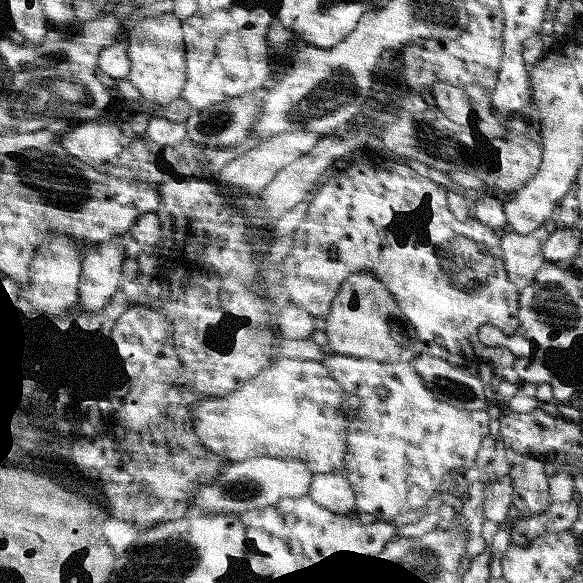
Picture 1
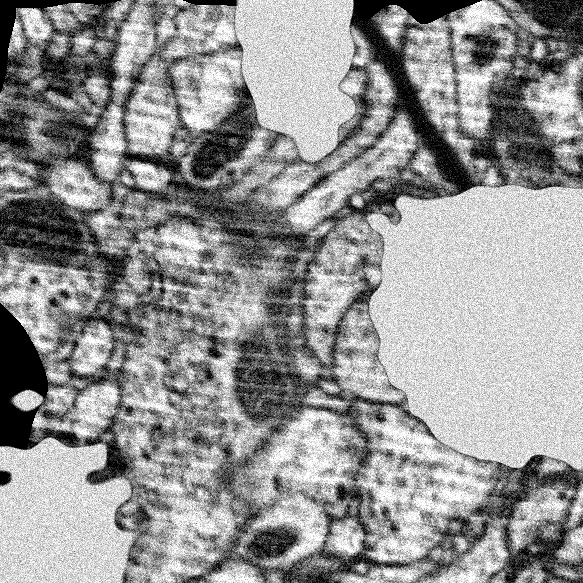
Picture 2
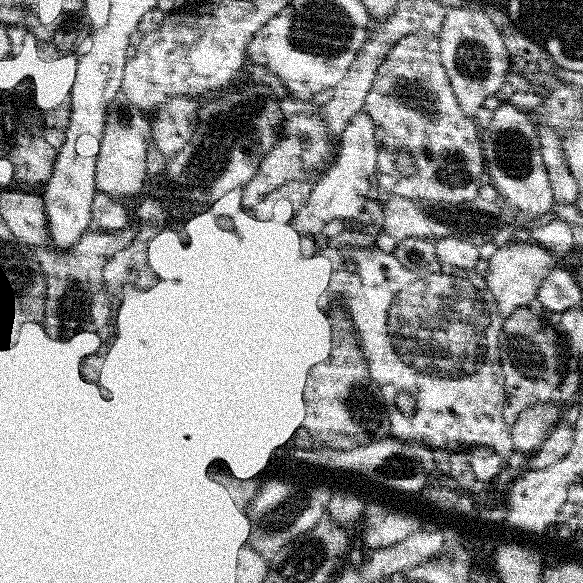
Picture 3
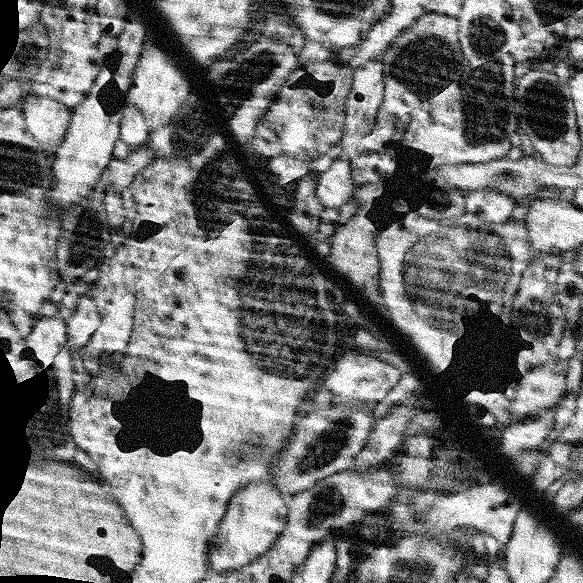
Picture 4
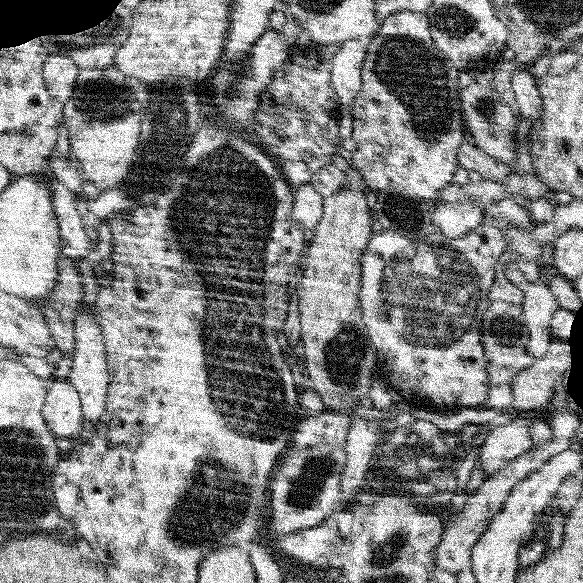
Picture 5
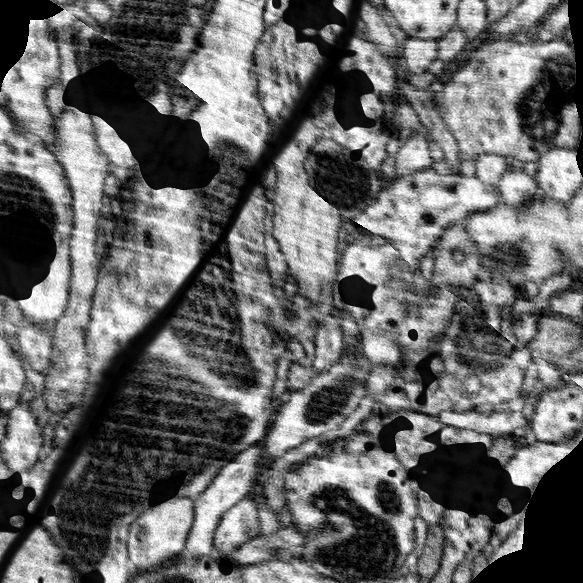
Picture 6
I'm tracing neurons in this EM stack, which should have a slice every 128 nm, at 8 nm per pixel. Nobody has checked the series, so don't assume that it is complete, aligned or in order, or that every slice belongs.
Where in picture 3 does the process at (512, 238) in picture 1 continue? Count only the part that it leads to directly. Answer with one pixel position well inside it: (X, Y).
(516, 271)

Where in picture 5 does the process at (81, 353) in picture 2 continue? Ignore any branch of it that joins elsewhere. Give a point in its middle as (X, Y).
(65, 407)

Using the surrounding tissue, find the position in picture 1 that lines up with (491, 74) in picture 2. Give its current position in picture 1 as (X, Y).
(531, 46)

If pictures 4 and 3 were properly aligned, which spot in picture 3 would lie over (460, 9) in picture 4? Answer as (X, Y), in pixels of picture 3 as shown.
(446, 30)

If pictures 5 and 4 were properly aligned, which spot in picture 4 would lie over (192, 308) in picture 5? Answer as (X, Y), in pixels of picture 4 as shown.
(231, 251)

